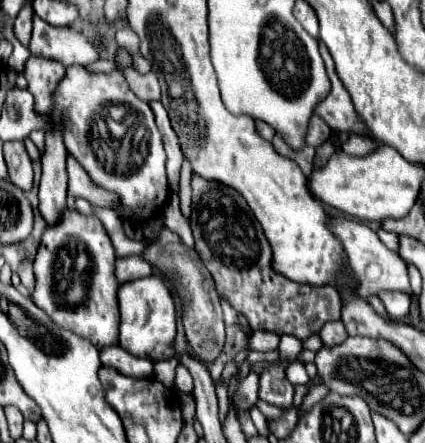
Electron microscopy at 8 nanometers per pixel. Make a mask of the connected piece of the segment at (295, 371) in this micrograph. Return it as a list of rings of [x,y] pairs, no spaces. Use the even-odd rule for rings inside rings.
[[[302,361],[290,363],[288,369],[286,369],[286,375],[288,375],[288,381],[290,381],[292,385],[304,385],[304,383],[310,381],[310,377],[308,377],[308,373],[306,373]]]

